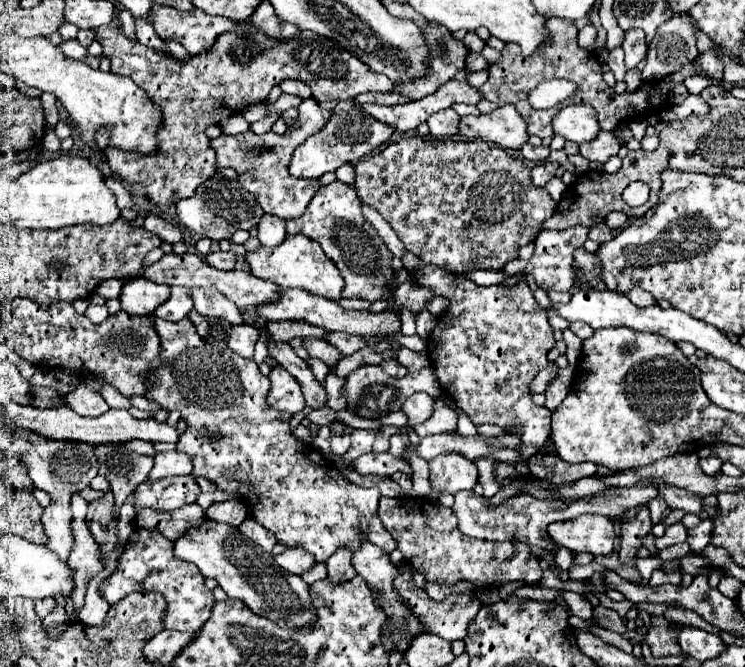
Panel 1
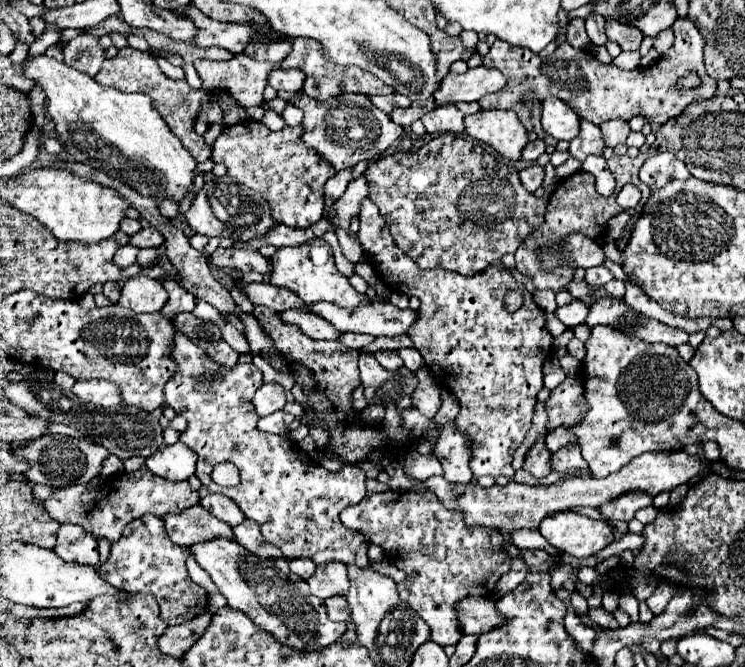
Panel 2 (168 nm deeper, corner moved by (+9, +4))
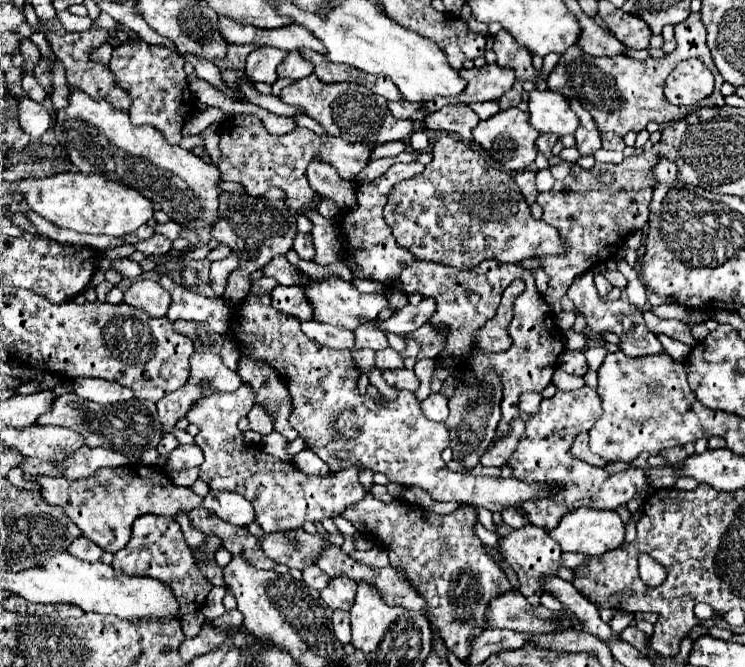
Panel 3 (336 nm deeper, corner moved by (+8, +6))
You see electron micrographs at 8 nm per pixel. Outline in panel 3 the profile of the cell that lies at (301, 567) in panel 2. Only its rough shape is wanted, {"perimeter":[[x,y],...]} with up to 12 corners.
{"perimeter":[[318,566],[306,568],[302,578],[310,588],[322,590],[328,584]]}

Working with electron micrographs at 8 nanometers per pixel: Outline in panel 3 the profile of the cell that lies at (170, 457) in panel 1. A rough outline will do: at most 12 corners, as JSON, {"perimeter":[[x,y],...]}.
{"perimeter":[[196,444],[168,454],[166,470],[194,468],[204,462]]}

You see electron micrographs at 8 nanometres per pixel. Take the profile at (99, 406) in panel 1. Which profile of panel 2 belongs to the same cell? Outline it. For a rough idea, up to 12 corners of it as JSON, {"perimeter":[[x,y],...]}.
{"perimeter":[[77,380],[77,398],[103,408],[123,404],[121,390],[105,380]]}

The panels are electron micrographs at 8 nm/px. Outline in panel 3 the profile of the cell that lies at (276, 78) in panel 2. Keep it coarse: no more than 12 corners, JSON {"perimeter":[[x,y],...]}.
{"perimeter":[[290,52],[278,66],[280,78],[302,80],[312,74],[298,52]]}

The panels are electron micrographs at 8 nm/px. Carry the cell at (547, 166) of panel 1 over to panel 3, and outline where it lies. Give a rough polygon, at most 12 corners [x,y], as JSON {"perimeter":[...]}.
{"perimeter":[[522,170],[516,174],[520,186],[528,204],[538,196],[536,172]]}

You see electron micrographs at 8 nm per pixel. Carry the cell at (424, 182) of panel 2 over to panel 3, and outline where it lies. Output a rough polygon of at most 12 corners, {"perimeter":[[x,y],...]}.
{"perimeter":[[438,138],[384,218],[416,260],[564,252],[514,178]]}

